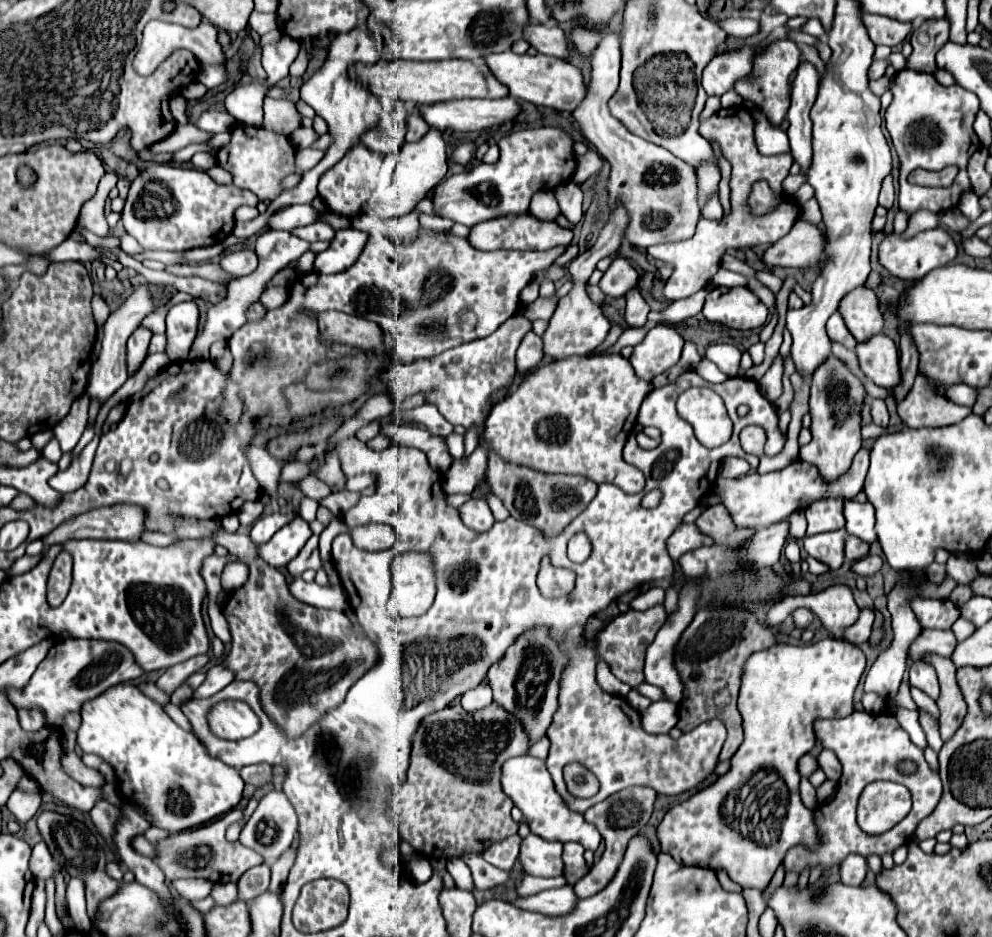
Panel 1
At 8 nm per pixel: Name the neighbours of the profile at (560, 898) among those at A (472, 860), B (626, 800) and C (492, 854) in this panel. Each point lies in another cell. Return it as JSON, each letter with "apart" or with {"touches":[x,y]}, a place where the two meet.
{"A":"apart","B":{"touches":[575,893]},"C":"apart"}

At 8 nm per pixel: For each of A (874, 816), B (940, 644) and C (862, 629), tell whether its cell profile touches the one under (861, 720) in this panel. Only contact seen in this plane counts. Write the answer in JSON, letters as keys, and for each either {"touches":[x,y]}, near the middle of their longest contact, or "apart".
{"A":{"touches":[898,822]},"B":"apart","C":"apart"}

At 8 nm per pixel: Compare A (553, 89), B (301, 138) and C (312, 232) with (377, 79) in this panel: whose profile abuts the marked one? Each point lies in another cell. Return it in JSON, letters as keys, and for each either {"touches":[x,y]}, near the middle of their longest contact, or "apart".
{"A":{"touches":[496,77]},"B":"apart","C":"apart"}

